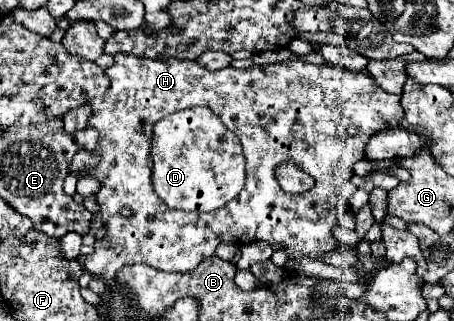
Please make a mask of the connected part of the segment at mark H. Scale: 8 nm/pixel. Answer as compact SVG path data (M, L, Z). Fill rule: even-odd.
M117 54L115 56L115 64L111 68L105 70L105 74L111 78L111 86L105 94L105 98L93 98L91 104L91 110L93 110L93 116L89 120L89 126L95 128L99 132L99 144L97 144L97 150L95 152L77 152L73 156L73 162L69 166L69 174L75 174L75 176L93 176L101 182L101 188L97 192L97 204L99 204L99 210L101 210L101 218L105 220L105 230L107 234L101 238L101 240L95 240L93 244L93 254L85 256L83 258L83 266L87 268L87 272L91 272L93 276L105 280L105 282L113 282L117 272L125 266L125 264L139 264L139 262L145 262L149 266L155 266L159 270L165 270L165 272L189 272L189 270L195 270L197 264L203 260L203 258L209 258L215 254L215 248L225 242L225 244L249 244L249 242L255 242L255 240L263 240L263 242L269 242L269 244L281 244L283 250L287 252L289 258L297 260L297 258L321 258L323 254L331 252L335 248L335 236L333 236L333 226L337 224L337 218L343 210L349 208L349 198L351 194L357 190L353 184L351 184L351 176L353 176L353 164L363 158L363 146L365 142L369 140L371 134L377 134L379 130L387 130L387 128L397 128L399 126L399 120L403 118L403 108L401 108L401 102L399 102L399 96L397 94L389 94L385 92L381 86L377 86L377 82L365 74L365 72L353 72L353 70L345 70L345 68L337 68L337 66L329 66L329 64L309 64L309 62L287 62L287 64L269 64L269 66L251 66L247 70L237 70L233 66L229 68L221 68L221 70L207 70L203 66L199 66L197 62L181 62L181 60L149 60L149 58L137 58L133 54ZM191 106L209 106L215 114L221 116L221 120L225 122L225 126L229 126L229 130L233 130L239 140L243 142L243 154L245 154L245 170L247 170L247 182L245 182L245 188L241 190L241 194L237 198L233 198L231 202L227 202L221 210L215 210L215 212L201 212L201 214L193 214L193 212L183 212L183 210L173 210L173 208L167 208L159 198L157 194L153 192L151 188L151 182L149 182L149 146L151 146L151 130L153 130L153 124L177 110L185 110L185 108L191 108ZM349 128L357 128L359 134L351 136L347 130ZM283 160L295 160L309 176L315 178L315 186L305 192L305 194L287 194L281 190L277 178L275 178L275 166L281 164ZM123 206L129 206L135 214L133 218L123 218L119 214L119 210Z

